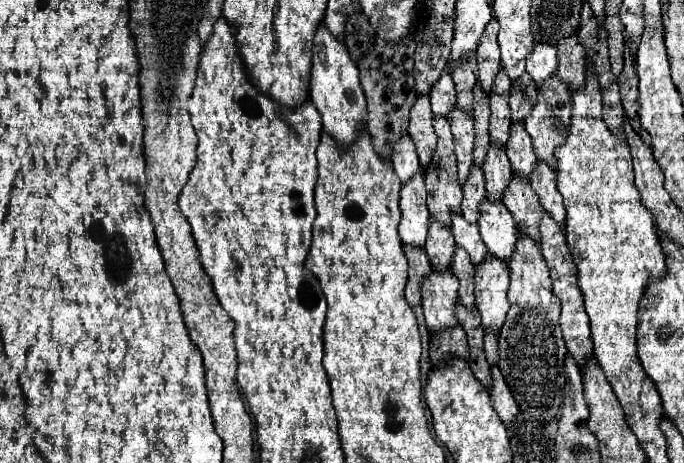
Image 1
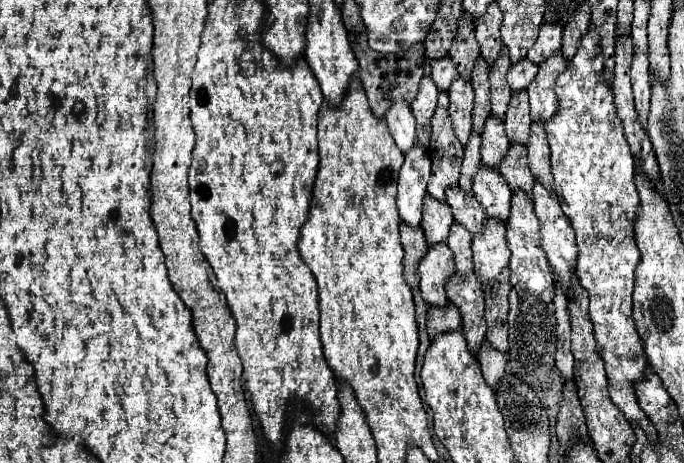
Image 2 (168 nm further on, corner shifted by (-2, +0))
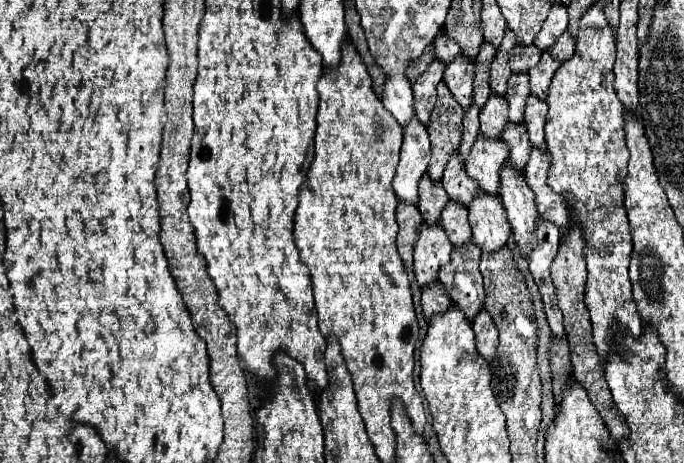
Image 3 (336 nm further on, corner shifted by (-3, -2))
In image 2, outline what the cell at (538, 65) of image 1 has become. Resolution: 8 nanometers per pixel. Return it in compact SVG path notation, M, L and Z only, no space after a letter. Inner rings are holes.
M544 23L540 27L540 35L534 43L534 47L528 51L528 59L536 65L540 65L542 61L546 61L552 53L560 51L562 45L562 27L554 27L552 23Z

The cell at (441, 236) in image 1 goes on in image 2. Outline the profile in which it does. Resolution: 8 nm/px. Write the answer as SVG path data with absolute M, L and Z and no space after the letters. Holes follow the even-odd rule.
M426 195L424 209L422 209L422 229L428 245L444 243L450 235L452 223L454 217L450 213L448 203L438 203L436 199L430 199L430 195Z

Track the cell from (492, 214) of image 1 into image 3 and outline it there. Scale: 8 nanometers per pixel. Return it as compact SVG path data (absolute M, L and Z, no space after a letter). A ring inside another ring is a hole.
M481 133L475 139L475 145L471 147L471 153L465 161L465 171L469 177L473 177L479 187L485 193L495 193L499 191L499 169L509 157L507 153L507 143L501 139L491 139L483 137Z

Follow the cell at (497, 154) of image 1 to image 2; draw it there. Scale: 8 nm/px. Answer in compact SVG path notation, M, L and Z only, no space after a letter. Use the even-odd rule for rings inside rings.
M488 117L482 135L482 149L480 149L482 165L488 169L500 169L500 163L508 153L508 149L510 149L510 141L506 139L504 123L494 117Z

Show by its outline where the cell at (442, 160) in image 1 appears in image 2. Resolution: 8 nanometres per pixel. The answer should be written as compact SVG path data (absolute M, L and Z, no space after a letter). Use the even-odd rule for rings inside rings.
M438 95L438 105L432 117L432 137L430 137L430 159L432 159L432 175L428 183L428 195L436 201L446 201L446 189L458 187L460 165L464 157L464 149L458 143L450 117L448 117L448 95Z

